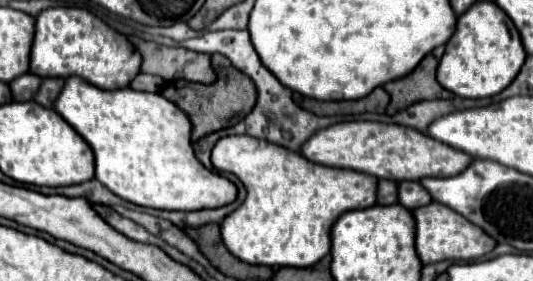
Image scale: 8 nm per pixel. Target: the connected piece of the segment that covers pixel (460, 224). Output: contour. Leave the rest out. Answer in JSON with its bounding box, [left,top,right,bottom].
[413,201,497,265]

